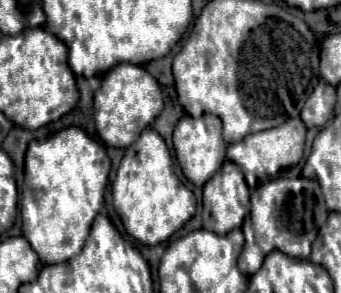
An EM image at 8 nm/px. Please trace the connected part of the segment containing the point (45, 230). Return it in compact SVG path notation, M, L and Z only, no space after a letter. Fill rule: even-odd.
M67 127L45 141L31 141L25 155L24 187L21 194L21 216L23 235L33 245L41 263L63 263L75 257L85 239L89 237L91 223L101 211L105 188L109 182L111 161L105 147L91 139L79 127Z

